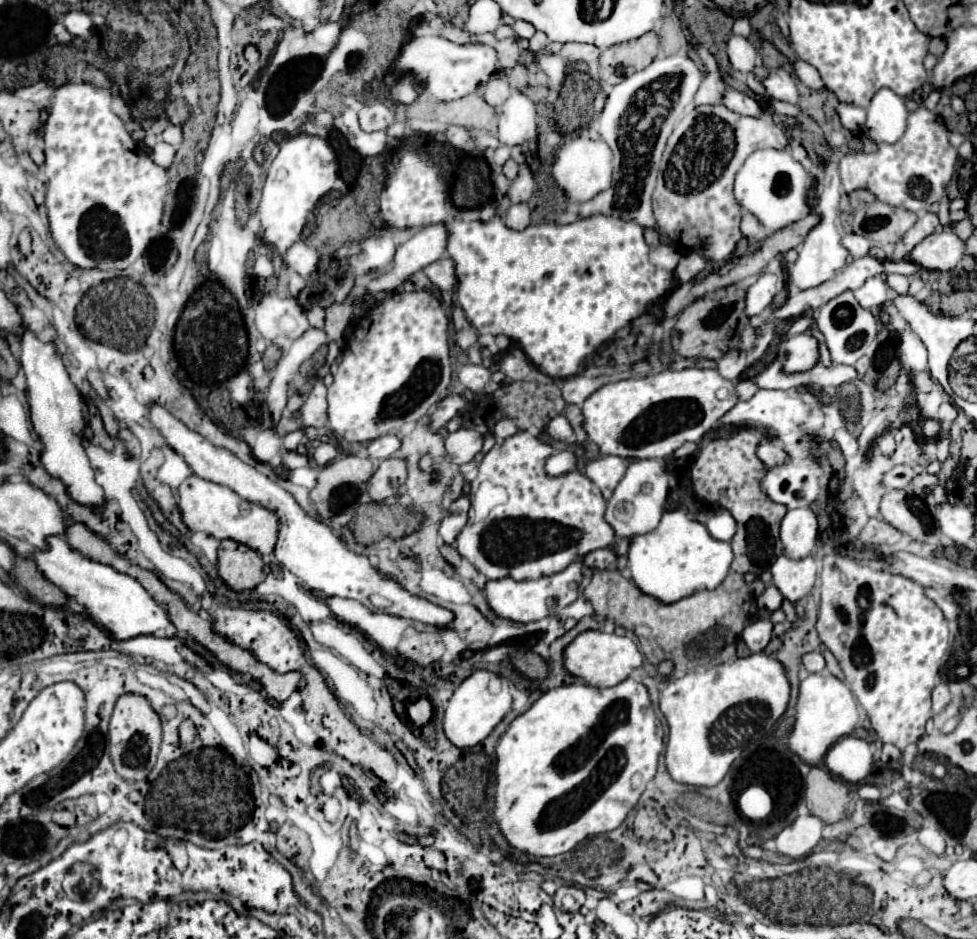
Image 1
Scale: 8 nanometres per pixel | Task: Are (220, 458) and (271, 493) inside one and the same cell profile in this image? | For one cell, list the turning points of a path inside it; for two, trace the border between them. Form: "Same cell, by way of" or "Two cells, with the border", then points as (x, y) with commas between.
Same cell, by way of (245, 475)

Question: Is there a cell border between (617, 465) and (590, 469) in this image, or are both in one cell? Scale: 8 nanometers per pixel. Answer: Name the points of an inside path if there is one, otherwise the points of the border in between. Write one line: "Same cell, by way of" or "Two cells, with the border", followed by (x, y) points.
Same cell, by way of (604, 466)

